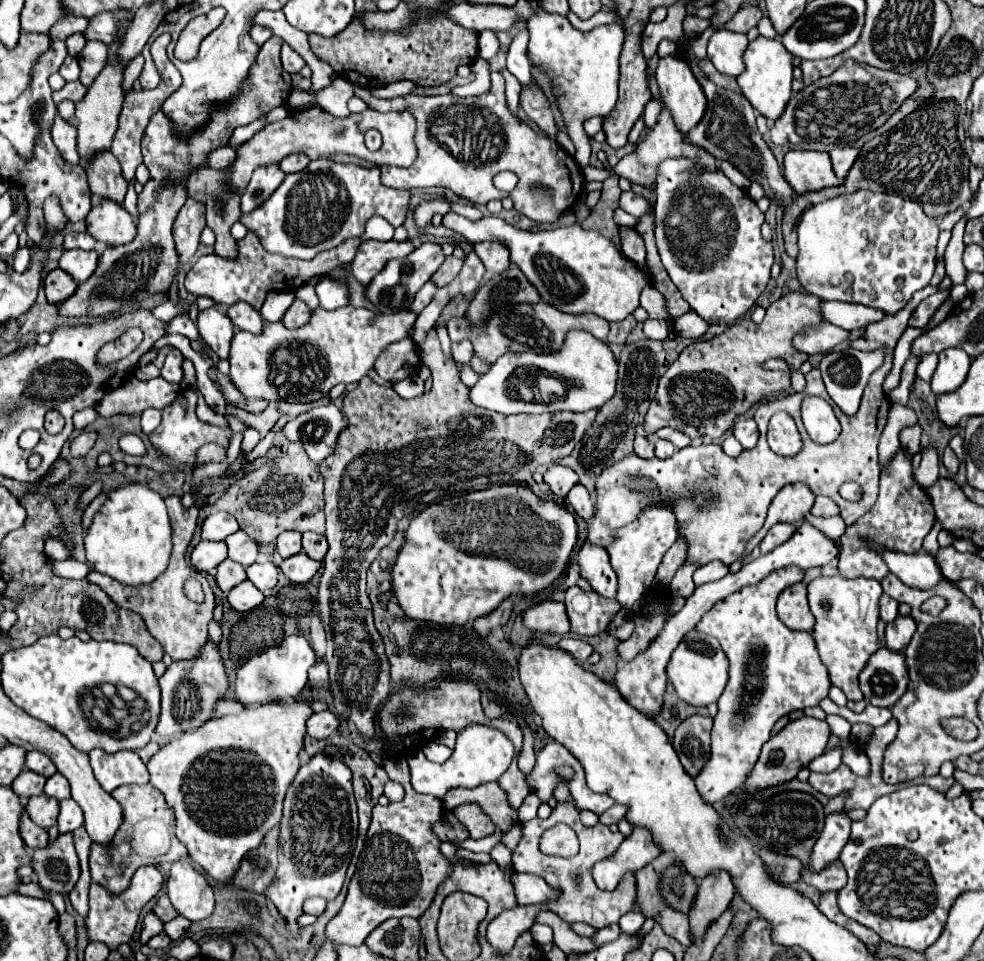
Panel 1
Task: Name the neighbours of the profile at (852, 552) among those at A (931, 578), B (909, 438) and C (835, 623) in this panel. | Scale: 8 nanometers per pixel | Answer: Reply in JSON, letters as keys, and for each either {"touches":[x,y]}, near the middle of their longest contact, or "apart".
{"A":{"touches":[896,551]},"B":{"touches":[905,451]},"C":{"touches":[857,577]}}

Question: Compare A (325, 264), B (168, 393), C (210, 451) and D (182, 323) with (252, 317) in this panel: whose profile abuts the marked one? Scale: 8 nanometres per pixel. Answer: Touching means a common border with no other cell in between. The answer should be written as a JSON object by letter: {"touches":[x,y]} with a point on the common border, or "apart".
{"A":{"touches":[245,302]},"B":"apart","C":"apart","D":"apart"}

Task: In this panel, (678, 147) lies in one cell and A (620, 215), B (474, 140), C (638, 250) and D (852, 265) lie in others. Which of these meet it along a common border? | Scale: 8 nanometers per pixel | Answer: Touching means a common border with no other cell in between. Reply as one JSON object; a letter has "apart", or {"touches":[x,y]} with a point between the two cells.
{"A":"apart","B":{"touches":[583,175]},"C":"apart","D":"apart"}

